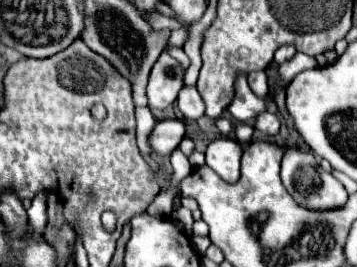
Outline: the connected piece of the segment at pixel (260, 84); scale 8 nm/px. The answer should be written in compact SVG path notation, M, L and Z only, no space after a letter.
M264 71L250 73L250 89L252 89L258 97L266 97L266 95L268 95L268 81L266 81L266 73L264 73Z

